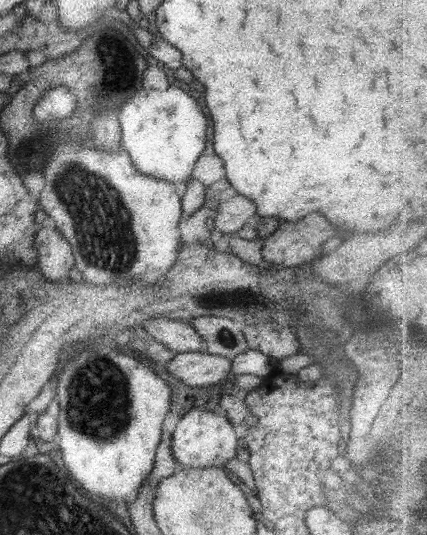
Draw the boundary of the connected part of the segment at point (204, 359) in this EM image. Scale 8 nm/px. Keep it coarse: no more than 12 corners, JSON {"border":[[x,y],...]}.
{"border":[[177,353],[166,371],[190,387],[223,384],[231,360]]}

